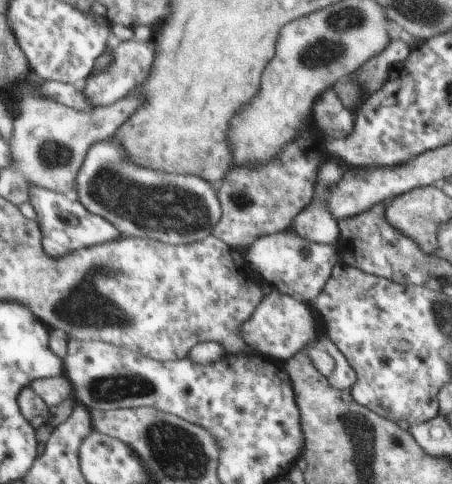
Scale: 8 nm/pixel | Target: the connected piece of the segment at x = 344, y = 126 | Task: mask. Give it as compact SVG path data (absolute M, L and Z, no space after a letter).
M333 89L317 95L311 111L316 125L332 137L351 135L355 128L355 115L340 101Z

